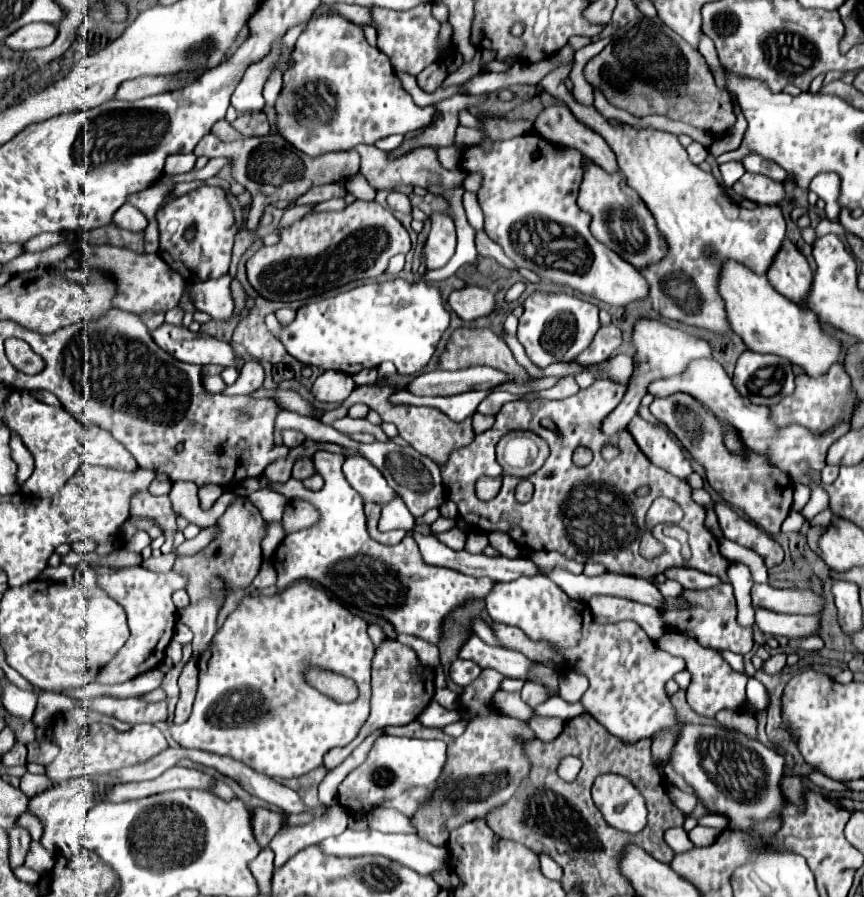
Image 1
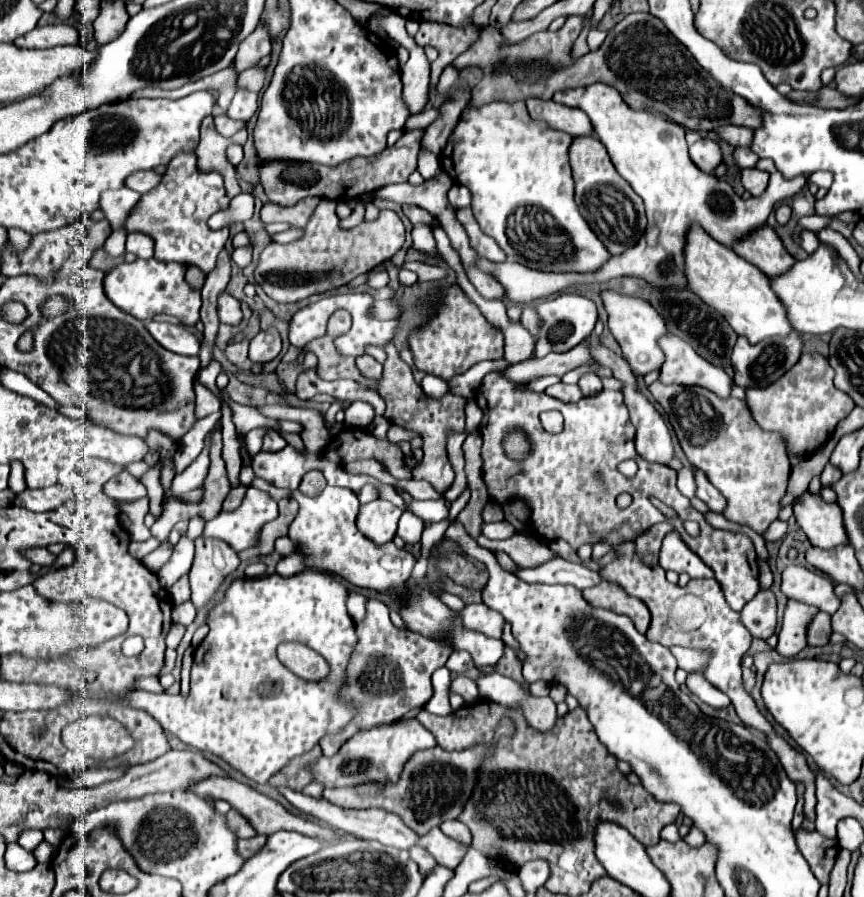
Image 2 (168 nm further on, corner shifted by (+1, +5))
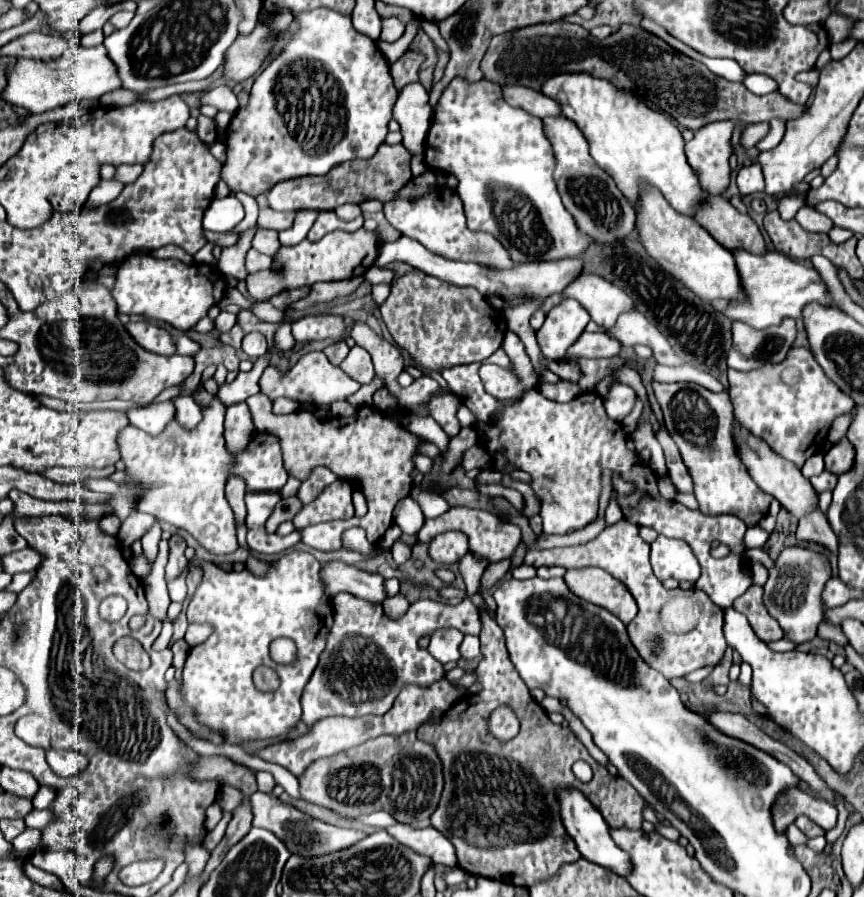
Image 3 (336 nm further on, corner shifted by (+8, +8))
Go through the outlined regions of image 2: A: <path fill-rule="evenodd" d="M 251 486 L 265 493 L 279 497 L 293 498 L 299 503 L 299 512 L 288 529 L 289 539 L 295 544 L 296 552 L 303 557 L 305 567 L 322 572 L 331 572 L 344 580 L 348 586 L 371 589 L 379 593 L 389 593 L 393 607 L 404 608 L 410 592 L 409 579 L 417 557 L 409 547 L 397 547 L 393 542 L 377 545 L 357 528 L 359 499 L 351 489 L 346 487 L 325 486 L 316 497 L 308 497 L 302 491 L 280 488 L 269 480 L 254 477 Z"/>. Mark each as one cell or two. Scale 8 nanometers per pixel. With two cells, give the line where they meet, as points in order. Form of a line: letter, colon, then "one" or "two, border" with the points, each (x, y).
A: one

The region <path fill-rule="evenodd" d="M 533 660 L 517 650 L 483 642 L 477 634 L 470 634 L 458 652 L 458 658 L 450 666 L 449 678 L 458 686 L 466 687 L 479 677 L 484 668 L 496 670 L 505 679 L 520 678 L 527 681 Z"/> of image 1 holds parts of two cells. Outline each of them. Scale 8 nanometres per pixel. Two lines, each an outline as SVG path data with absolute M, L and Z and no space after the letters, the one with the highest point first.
M475 633L470 634L470 638L460 647L458 658L475 662L481 669L492 668L505 676L505 679L520 678L522 681L527 681L529 669L534 665L533 660L521 652L487 644Z
M457 658L450 666L449 678L458 686L466 687L479 677L482 669L470 660Z

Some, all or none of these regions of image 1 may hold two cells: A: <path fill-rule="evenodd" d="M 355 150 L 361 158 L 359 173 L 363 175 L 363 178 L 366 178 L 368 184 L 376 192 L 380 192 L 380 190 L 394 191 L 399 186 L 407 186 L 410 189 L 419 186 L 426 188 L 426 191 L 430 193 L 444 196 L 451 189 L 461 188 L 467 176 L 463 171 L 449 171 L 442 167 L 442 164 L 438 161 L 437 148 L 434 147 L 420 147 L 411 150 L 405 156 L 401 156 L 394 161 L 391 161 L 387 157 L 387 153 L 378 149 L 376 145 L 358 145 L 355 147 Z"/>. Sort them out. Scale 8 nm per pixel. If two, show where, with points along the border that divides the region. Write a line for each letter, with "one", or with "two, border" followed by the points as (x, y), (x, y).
A: one

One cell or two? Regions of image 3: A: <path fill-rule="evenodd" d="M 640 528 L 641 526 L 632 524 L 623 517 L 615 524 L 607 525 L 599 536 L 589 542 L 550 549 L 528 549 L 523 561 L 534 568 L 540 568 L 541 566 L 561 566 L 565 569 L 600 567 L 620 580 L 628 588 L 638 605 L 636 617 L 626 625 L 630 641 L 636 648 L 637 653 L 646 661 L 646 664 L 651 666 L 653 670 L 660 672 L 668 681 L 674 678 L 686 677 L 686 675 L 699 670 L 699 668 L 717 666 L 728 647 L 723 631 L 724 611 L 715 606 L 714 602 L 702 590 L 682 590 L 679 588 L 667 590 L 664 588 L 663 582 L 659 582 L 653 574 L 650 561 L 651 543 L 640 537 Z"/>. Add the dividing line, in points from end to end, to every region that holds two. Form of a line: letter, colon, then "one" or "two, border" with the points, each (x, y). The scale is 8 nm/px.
A: one

